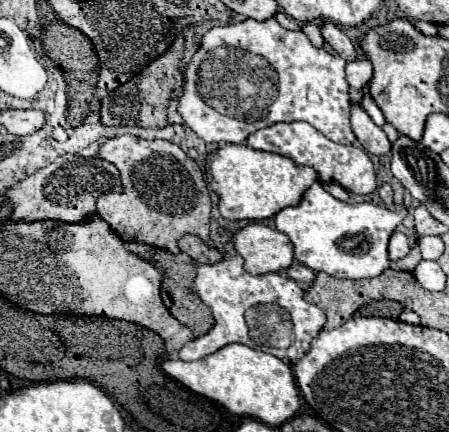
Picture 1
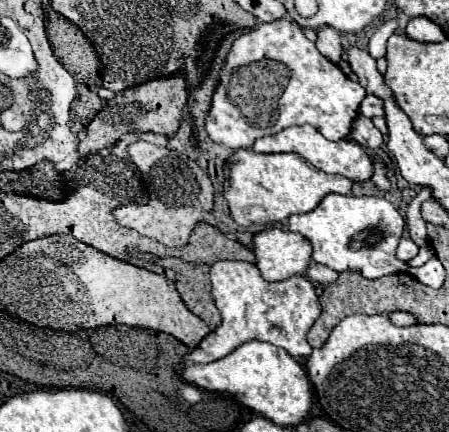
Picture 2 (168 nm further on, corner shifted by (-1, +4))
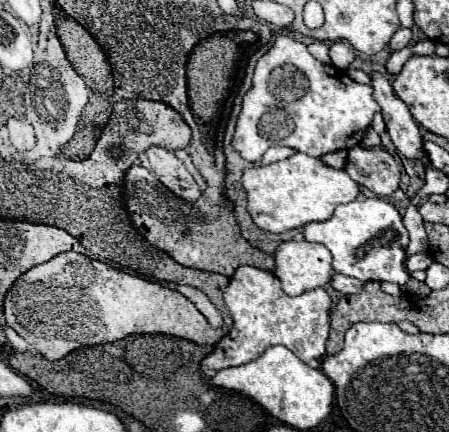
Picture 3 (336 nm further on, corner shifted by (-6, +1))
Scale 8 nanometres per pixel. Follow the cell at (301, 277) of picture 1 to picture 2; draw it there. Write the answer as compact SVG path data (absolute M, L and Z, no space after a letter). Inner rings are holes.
M311 264L307 274L305 274L309 280L317 282L317 284L331 284L333 280L337 280L337 272L331 270L331 268L325 268L323 264Z

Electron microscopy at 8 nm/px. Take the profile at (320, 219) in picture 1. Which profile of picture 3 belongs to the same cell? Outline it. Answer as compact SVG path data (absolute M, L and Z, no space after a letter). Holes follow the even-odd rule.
M378 197L354 199L338 205L334 215L326 221L306 223L302 231L306 241L320 243L332 253L332 269L336 273L350 275L360 281L390 281L402 287L410 281L410 273L404 265L408 231L402 223L402 215L390 201Z

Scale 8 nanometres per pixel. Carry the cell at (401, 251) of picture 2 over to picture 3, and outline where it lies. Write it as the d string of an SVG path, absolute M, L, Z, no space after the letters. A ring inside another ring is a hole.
M416 253L416 255L410 255L406 259L406 269L412 273L412 271L418 271L418 269L428 269L430 263L432 263L432 255L430 253Z

